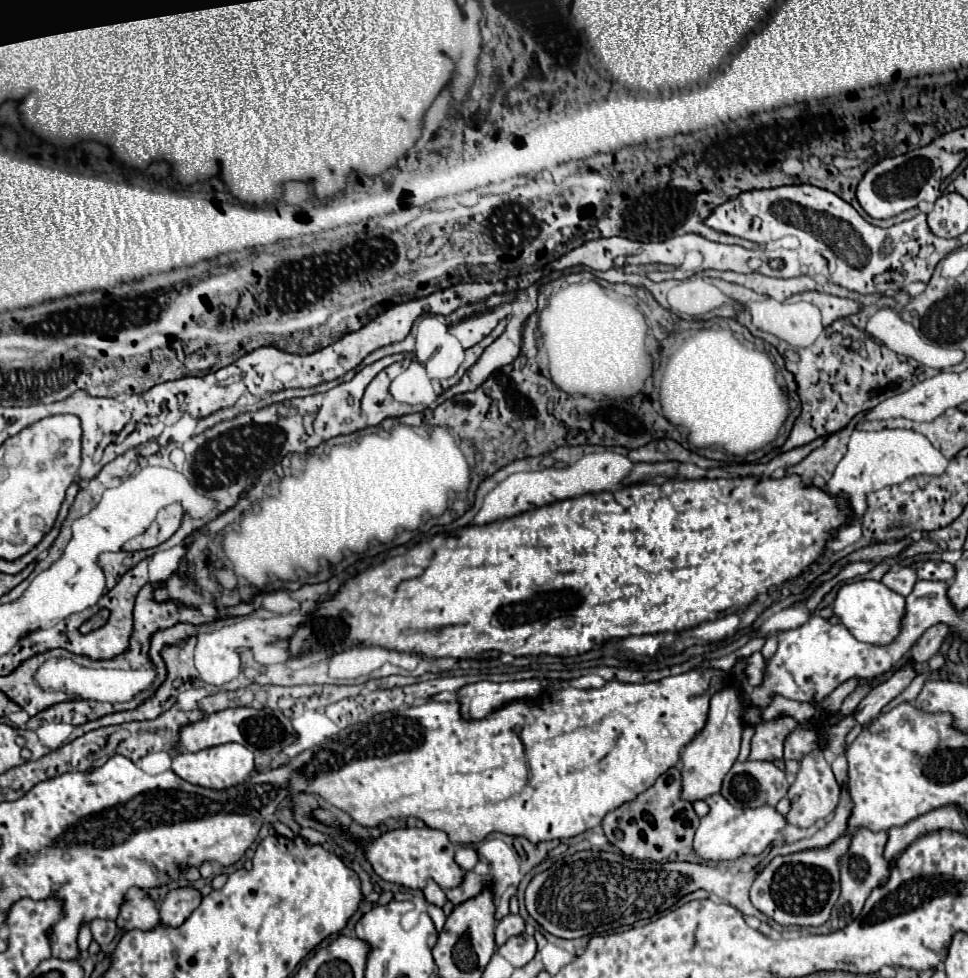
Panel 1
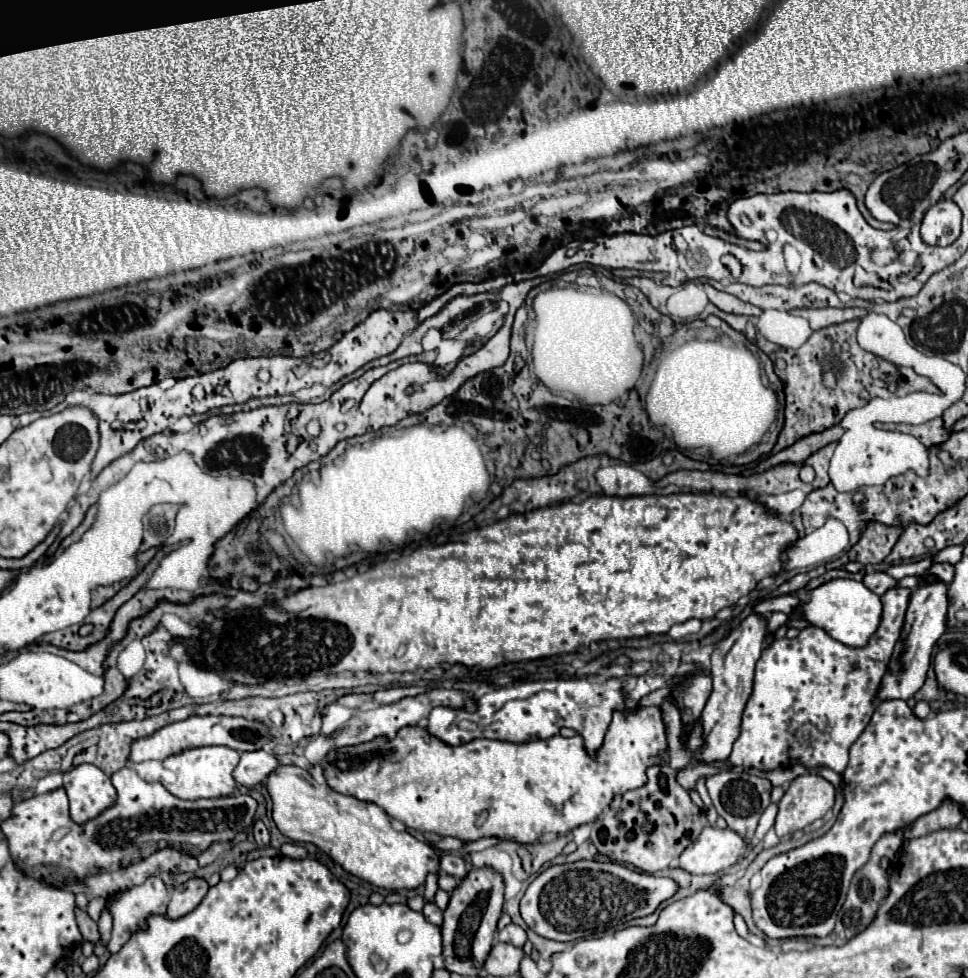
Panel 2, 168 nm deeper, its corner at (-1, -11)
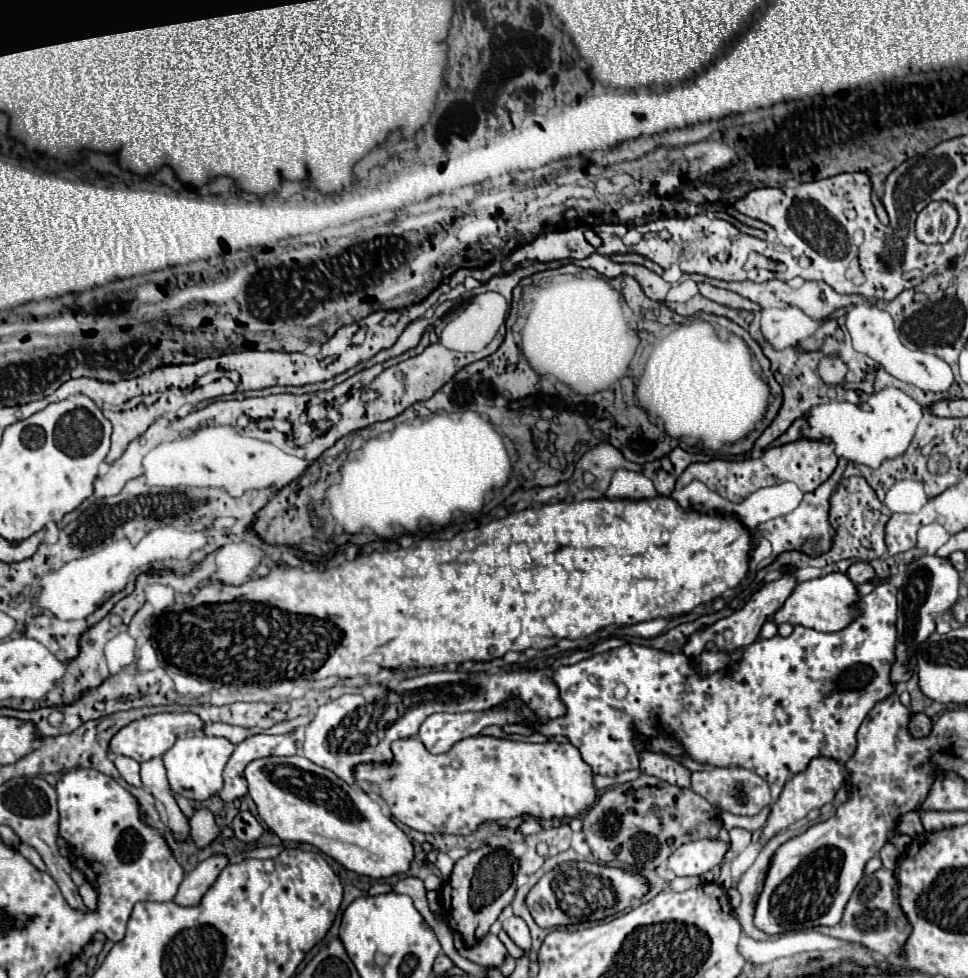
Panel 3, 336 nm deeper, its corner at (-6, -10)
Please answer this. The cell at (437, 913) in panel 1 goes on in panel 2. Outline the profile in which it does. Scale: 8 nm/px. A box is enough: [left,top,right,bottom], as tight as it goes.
[422,903,444,927]

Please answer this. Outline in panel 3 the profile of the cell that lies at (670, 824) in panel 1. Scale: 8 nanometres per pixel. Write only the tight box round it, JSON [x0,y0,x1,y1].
[583,774,721,870]

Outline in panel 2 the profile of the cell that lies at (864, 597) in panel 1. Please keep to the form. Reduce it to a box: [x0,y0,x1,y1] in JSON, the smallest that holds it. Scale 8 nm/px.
[802,579,882,647]

